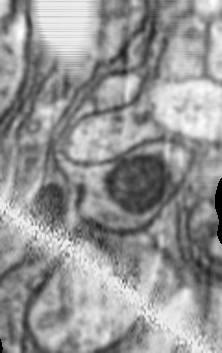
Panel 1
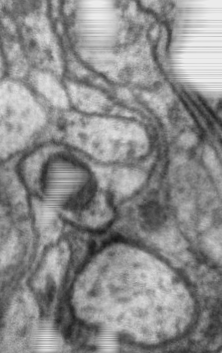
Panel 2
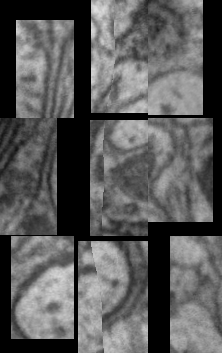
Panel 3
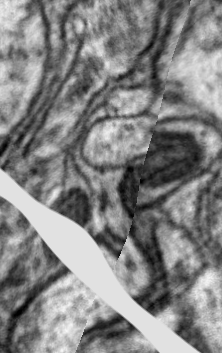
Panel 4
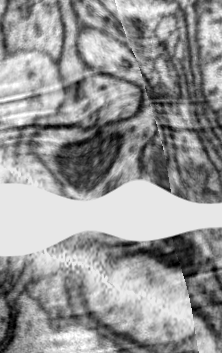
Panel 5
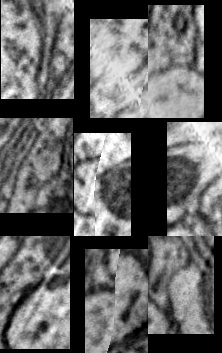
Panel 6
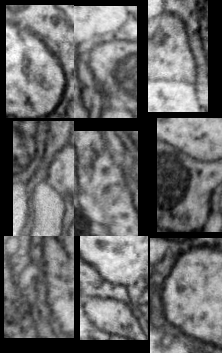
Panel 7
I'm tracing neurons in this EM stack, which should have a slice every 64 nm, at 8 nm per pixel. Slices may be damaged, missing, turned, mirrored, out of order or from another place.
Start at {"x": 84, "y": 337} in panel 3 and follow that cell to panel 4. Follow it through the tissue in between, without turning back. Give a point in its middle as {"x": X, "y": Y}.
{"x": 78, "y": 315}

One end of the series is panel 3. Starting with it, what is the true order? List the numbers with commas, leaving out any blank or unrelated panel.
3, 5, 6, 7, 1, 4, 2

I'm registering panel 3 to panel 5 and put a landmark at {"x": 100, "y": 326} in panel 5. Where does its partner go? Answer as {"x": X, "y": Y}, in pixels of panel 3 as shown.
{"x": 115, "y": 315}

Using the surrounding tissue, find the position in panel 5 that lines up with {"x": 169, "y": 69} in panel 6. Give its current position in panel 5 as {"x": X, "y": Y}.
{"x": 31, "y": 51}

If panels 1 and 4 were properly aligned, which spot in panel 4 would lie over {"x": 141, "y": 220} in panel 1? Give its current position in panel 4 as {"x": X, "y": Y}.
{"x": 154, "y": 196}

